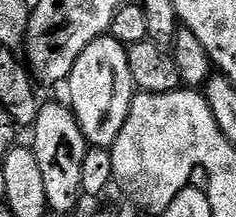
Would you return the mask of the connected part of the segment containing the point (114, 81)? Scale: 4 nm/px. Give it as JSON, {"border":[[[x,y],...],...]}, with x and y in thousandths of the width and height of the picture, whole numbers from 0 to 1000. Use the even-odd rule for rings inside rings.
{"border":[[[475,161],[411,175],[305,304],[284,364],[301,516],[326,544],[373,668],[466,687],[508,641],[581,410],[555,346],[542,217]]]}

